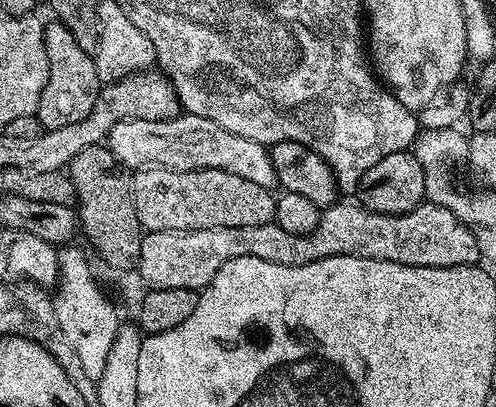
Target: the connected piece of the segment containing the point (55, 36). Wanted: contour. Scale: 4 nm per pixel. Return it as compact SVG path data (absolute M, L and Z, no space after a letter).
M52 19L45 24L44 42L48 60L48 78L34 116L40 120L41 130L47 131L86 119L86 115L90 115L94 107L97 95L100 94L102 82L98 79L93 54L78 47L78 39L70 35L70 31L62 22Z

